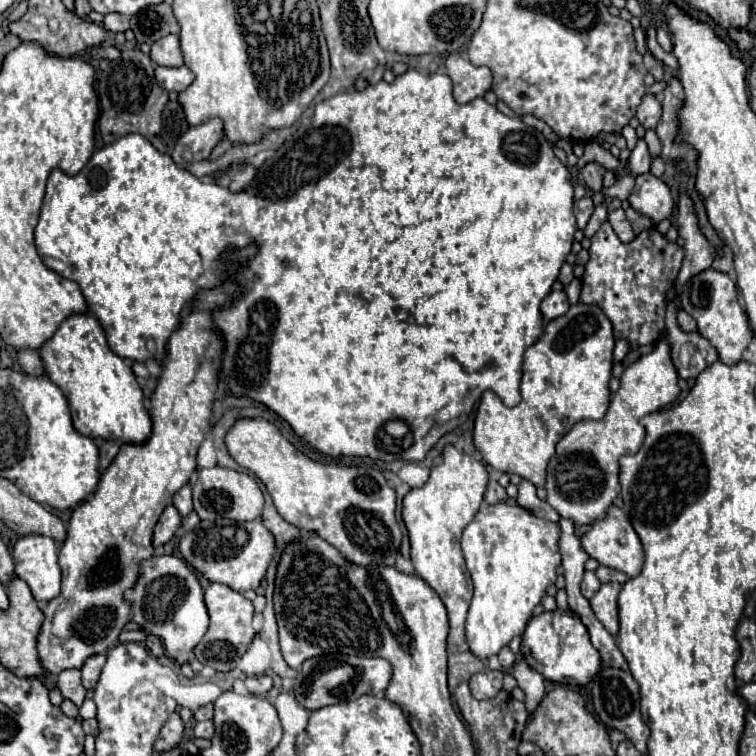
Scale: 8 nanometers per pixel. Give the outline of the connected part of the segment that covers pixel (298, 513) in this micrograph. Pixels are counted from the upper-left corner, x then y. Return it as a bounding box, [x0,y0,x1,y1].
[225,420,401,566]

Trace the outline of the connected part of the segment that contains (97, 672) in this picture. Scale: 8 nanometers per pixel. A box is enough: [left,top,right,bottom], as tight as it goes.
[81,654,105,690]

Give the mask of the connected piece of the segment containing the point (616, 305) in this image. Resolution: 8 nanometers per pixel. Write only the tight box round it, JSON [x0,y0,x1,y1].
[583,222,683,348]

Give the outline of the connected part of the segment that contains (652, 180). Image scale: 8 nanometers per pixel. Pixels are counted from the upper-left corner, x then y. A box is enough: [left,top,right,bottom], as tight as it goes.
[629,172,673,226]

